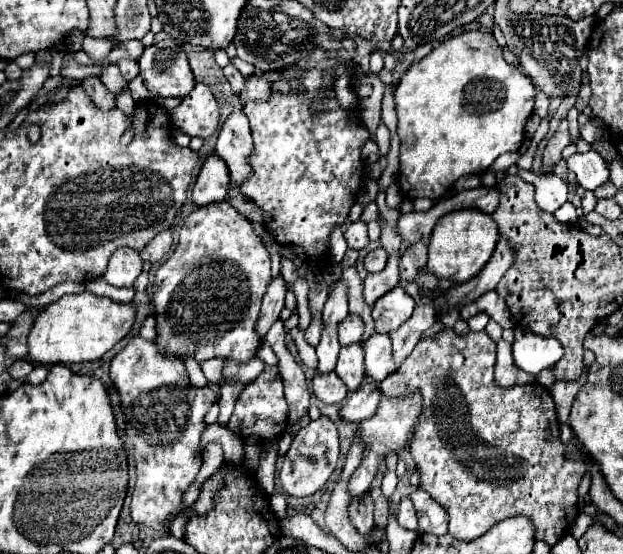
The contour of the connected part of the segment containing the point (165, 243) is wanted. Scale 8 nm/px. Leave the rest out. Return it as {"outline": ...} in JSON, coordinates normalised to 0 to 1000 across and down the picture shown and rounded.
{"outline":[[[262,417],[252,428],[246,428],[246,435],[239,435],[239,442],[226,453],[226,468],[230,471],[242,471],[252,475],[258,471],[271,453],[274,453],[274,417]]]}

